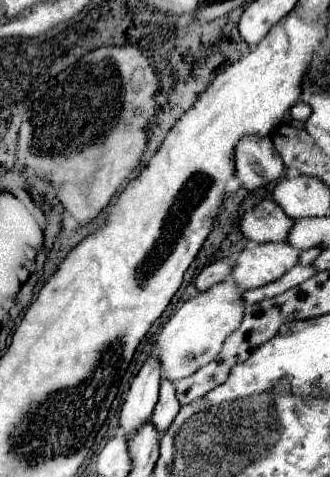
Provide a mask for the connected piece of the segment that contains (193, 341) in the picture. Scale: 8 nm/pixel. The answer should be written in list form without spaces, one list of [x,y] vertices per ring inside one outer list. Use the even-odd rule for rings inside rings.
[[[233,280],[219,282],[213,288],[199,292],[195,298],[189,298],[165,324],[157,340],[159,346],[157,354],[163,366],[163,378],[171,382],[187,378],[201,366],[215,360],[215,356],[223,348],[223,342],[235,332],[235,328],[239,328],[243,314],[245,314],[243,290]]]

